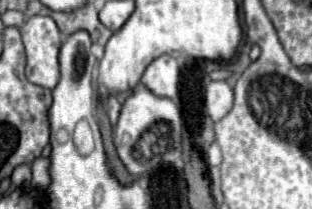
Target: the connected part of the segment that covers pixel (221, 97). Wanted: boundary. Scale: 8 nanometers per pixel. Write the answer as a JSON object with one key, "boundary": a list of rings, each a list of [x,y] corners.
{"boundary":[[[211,82],[205,92],[205,106],[209,116],[217,122],[221,120],[233,106],[233,90],[227,82]]]}

